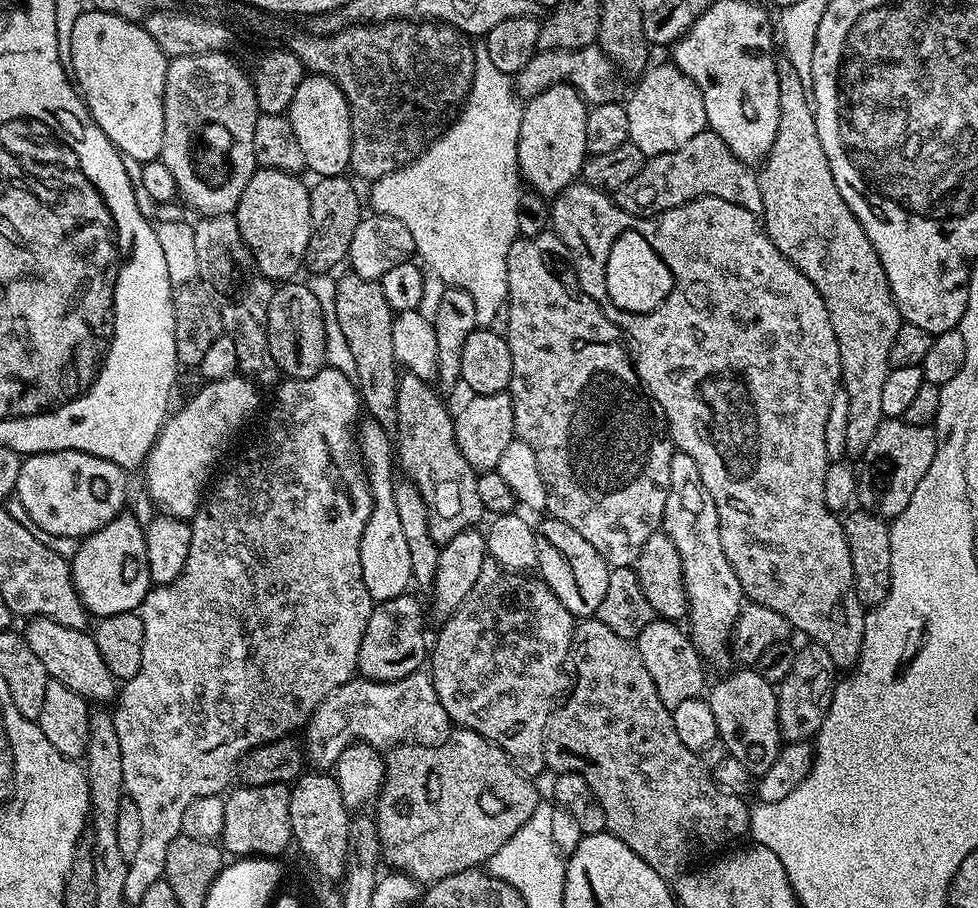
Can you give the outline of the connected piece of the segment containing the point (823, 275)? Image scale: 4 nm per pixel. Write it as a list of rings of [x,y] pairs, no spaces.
[[[777,59],[776,73],[780,111],[778,134],[775,135],[774,146],[764,158],[758,172],[764,207],[762,227],[774,242],[774,246],[778,246],[780,253],[802,274],[806,274],[806,278],[814,282],[818,294],[822,294],[822,302],[830,314],[830,326],[834,326],[834,334],[838,338],[842,391],[846,394],[850,406],[846,413],[846,453],[849,457],[860,458],[863,457],[866,446],[870,446],[874,434],[878,434],[878,426],[886,419],[882,414],[882,390],[886,390],[890,383],[890,346],[898,334],[902,317],[896,299],[892,297],[886,270],[866,230],[860,225],[842,194],[838,194],[838,186],[834,182],[826,150],[822,150],[822,142],[818,138],[816,110],[810,91],[804,87],[789,60]]]

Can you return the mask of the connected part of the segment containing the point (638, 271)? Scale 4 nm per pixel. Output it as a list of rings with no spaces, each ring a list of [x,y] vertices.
[[[626,230],[615,239],[606,260],[606,290],[611,304],[630,313],[657,311],[672,296],[673,274],[657,249],[638,231]]]

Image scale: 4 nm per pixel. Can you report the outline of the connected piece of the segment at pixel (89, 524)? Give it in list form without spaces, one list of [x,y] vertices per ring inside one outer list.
[[[38,452],[21,463],[14,496],[26,506],[26,514],[34,518],[36,528],[45,537],[83,538],[102,530],[102,526],[125,511],[128,480],[124,476],[127,476],[125,469],[114,462],[85,452]]]

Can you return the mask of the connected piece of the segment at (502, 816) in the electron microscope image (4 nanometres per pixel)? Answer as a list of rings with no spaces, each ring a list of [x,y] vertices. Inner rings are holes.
[[[457,727],[444,743],[399,743],[387,753],[384,786],[374,808],[380,850],[395,871],[411,876],[417,884],[427,886],[435,880],[450,878],[462,870],[487,865],[488,860],[506,846],[510,838],[534,814],[542,796],[536,793],[531,779],[512,759],[482,734]]]

